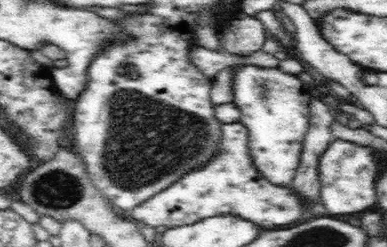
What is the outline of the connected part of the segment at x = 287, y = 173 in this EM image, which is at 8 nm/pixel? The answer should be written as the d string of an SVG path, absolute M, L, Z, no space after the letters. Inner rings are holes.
M238 63L232 66L232 103L241 111L240 122L250 131L250 143L252 148L251 158L259 172L274 184L290 186L300 165L302 153L302 141L310 127L310 92L309 87L294 74L283 73L280 69L260 67L253 63ZM262 89L267 89L267 98L262 96Z

